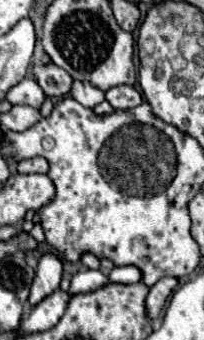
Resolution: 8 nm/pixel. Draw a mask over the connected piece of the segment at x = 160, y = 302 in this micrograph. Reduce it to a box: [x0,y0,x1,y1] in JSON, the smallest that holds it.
[147,278,179,320]

